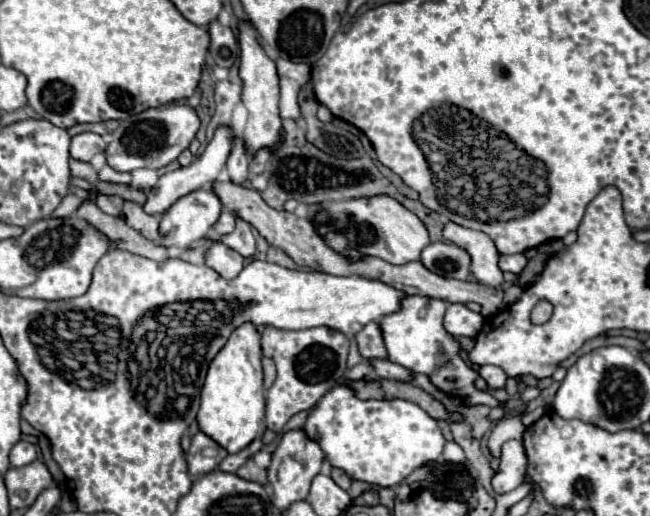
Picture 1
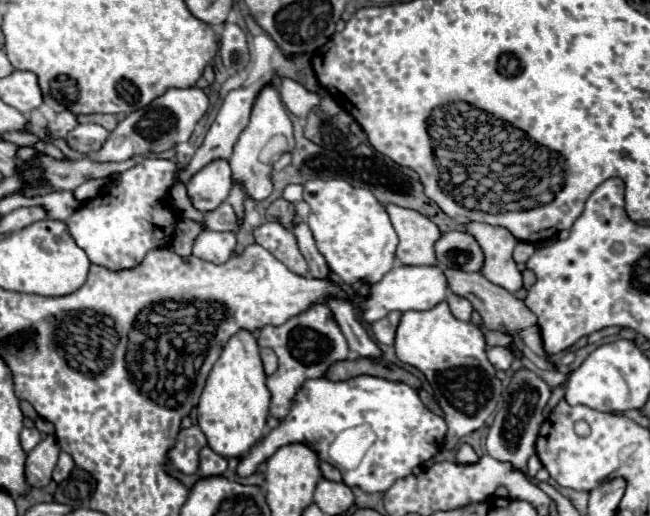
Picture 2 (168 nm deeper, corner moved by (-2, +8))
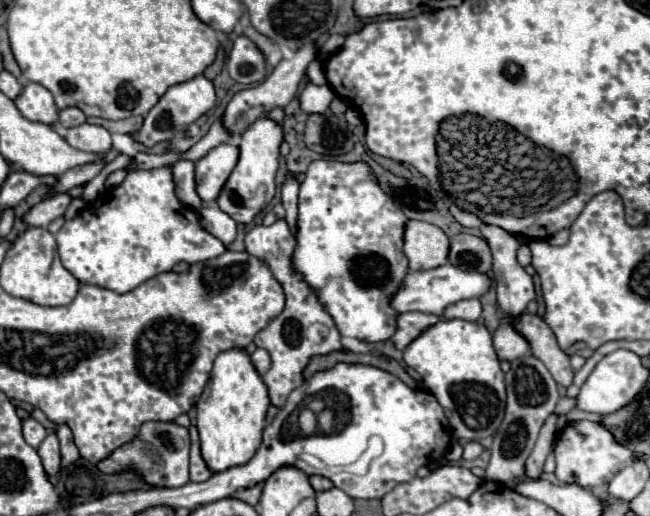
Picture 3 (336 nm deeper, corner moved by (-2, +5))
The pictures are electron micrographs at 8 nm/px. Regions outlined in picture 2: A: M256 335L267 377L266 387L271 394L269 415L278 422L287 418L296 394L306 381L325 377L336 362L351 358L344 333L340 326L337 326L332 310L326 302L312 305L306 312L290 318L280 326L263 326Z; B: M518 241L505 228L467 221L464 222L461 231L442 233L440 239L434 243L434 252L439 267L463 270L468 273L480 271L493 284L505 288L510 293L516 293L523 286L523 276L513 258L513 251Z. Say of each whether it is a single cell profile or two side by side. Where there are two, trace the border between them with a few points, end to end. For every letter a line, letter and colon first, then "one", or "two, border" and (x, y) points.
A: two, border (261, 347), (268, 347), (277, 358), (274, 372), (266, 376)
B: two, border (463, 230), (475, 240), (483, 254), (483, 263), (480, 270)

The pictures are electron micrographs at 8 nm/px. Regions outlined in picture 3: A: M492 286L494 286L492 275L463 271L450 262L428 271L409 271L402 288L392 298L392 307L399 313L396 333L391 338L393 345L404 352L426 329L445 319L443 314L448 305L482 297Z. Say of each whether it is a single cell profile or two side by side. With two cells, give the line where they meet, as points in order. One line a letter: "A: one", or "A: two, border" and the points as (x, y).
A: two, border (399, 314), (406, 311), (421, 311), (442, 316)

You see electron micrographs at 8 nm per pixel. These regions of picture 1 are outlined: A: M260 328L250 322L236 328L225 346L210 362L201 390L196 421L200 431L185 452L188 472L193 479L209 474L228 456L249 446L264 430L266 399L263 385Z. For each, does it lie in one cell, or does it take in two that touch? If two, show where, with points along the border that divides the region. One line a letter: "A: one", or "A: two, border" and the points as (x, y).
A: two, border (200, 431), (211, 437), (228, 453)

